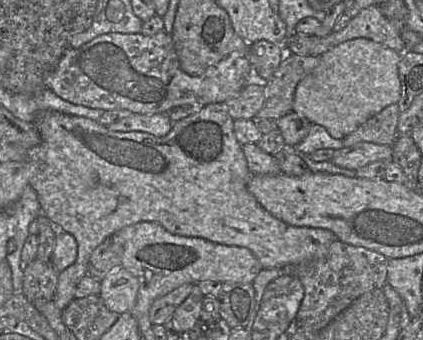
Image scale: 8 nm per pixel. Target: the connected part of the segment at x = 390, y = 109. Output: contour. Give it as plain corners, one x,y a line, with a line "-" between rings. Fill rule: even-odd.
397,103
387,106
343,138
343,147
348,148
359,142
393,146
398,137
399,116

